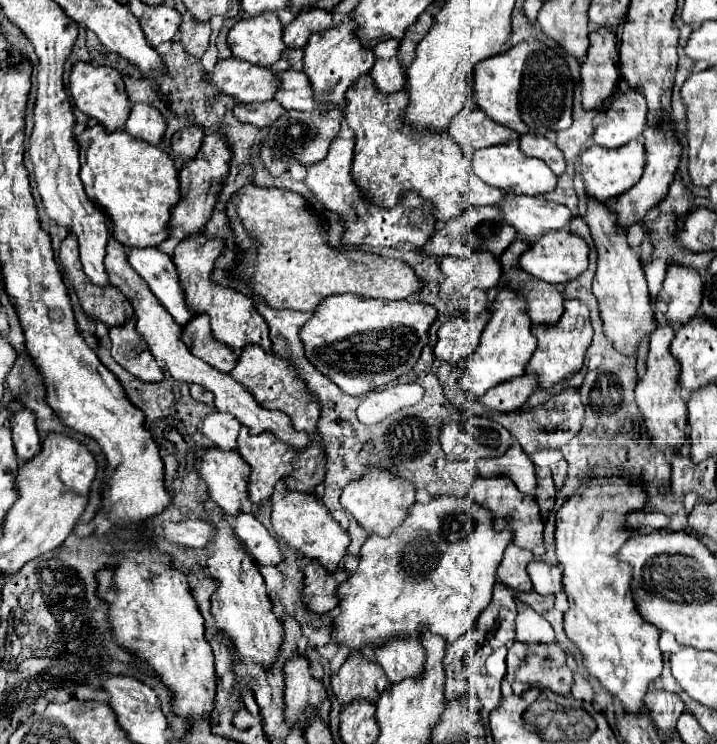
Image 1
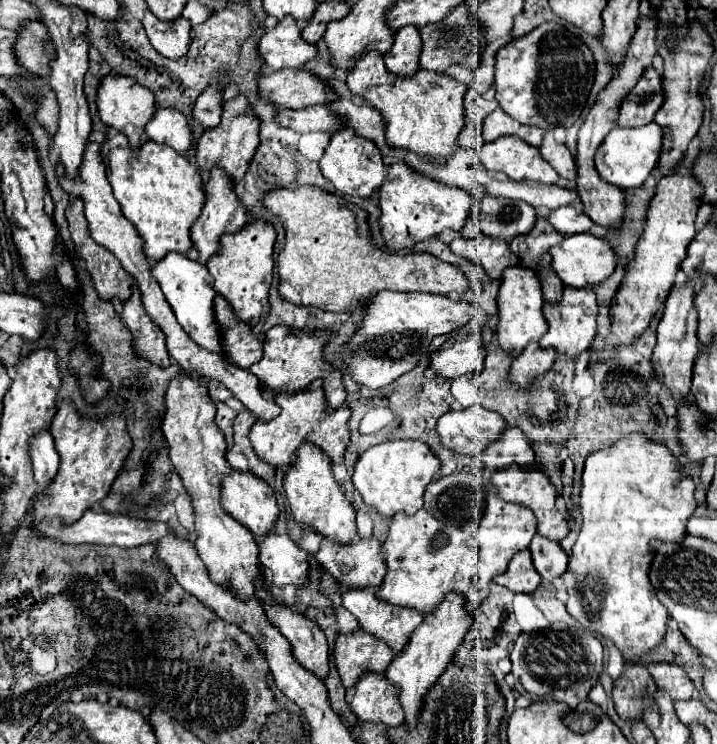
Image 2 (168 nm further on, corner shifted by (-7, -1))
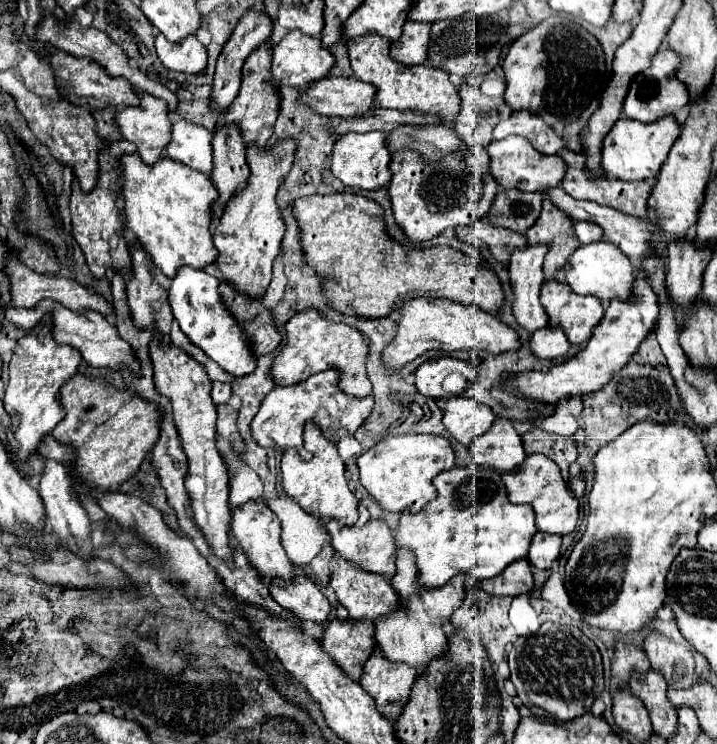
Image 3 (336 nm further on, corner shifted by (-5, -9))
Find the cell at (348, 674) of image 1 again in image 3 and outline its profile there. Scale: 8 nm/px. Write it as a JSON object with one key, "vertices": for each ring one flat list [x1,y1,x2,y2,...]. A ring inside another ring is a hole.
{"vertices":[[331,620,325,628,323,650,333,656,341,670,345,670,355,682,361,680,363,664,373,652,373,622,369,620]]}

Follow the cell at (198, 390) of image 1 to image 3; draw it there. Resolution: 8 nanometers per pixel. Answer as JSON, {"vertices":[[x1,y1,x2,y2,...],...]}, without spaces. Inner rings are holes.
{"vertices":[[213,382,211,396,213,396,215,404,229,402,229,398,231,398,231,384,227,384,227,382]]}

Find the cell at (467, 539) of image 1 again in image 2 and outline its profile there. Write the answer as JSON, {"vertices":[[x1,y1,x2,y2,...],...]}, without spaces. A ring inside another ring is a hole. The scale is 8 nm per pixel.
{"vertices":[[455,474,431,482,423,494,425,506,415,516,397,514,381,546,387,574,375,598,391,606,431,614,449,592,463,594,469,616,489,596,489,582,535,536,535,516,525,506,497,498,487,476]]}

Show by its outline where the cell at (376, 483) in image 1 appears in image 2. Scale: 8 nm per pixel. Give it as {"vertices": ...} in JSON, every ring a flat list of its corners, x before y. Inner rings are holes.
{"vertices":[[393,440,377,444,361,454,361,458,355,462,353,484,363,502,381,516,393,518,397,512,411,516,423,508,423,492,435,478,437,470,439,460,429,452,427,444,415,440]]}

